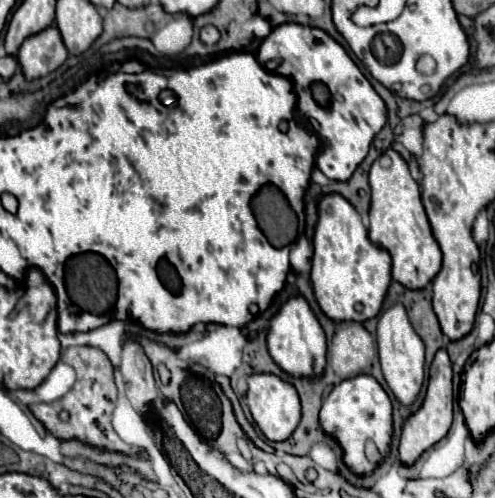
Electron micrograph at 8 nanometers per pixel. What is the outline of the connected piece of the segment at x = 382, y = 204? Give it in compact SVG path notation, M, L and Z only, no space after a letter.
M384 151L370 169L372 205L370 205L370 239L390 253L392 257L392 279L406 289L424 289L442 269L442 251L432 237L430 223L420 199L418 183L412 179L406 161L394 151Z

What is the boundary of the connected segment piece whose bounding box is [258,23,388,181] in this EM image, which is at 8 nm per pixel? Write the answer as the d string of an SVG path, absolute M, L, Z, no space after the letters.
M284 23L276 27L258 49L258 61L264 67L274 59L280 61L276 73L290 79L294 85L302 117L314 117L320 123L318 135L322 139L322 149L316 155L318 169L332 181L348 181L366 159L374 137L388 121L386 103L344 47L322 29L298 23Z

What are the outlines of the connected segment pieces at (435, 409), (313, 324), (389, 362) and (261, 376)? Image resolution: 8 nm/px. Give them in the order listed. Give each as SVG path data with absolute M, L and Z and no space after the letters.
M440 349L432 361L430 373L428 373L428 389L426 389L426 397L422 407L410 415L402 427L402 439L400 439L400 461L402 465L410 467L418 461L418 457L430 449L436 441L440 441L450 425L452 425L452 363L448 359L448 353L444 349Z
M300 295L288 299L280 313L272 319L270 331L268 331L268 351L276 365L282 367L292 377L306 377L306 379L320 379L324 375L326 367L326 337L324 331L308 307L306 299Z
M394 305L388 311L382 313L380 321L378 321L378 353L380 353L380 365L382 365L382 373L384 379L390 387L390 391L394 393L394 397L398 399L400 405L412 405L424 385L424 343L422 339L414 333L408 317L406 317L406 309L402 305Z
M256 373L248 377L248 395L246 395L250 413L258 425L258 429L264 433L268 441L286 441L300 423L300 399L296 389L282 381L276 375L268 373Z

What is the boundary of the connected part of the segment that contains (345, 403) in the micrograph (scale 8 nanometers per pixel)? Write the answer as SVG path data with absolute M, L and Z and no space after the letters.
M358 375L354 379L346 379L340 385L332 389L328 399L322 403L320 409L320 427L324 429L326 435L338 441L342 447L342 461L344 465L364 477L370 475L378 465L368 463L364 457L364 445L366 441L374 441L378 451L382 453L382 459L388 457L390 453L390 443L392 443L392 403L386 391L378 385L378 381L372 375Z

